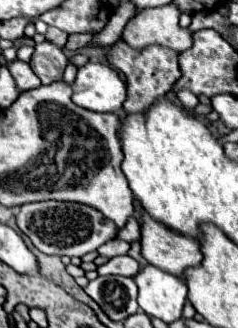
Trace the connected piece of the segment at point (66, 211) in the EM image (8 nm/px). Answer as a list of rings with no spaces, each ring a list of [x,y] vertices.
[[[68,201],[26,203],[22,205],[22,211],[18,211],[16,219],[20,231],[26,233],[32,239],[32,243],[46,255],[82,257],[116,237],[114,223],[110,223],[110,219],[106,219],[98,209],[82,203],[68,203]]]

